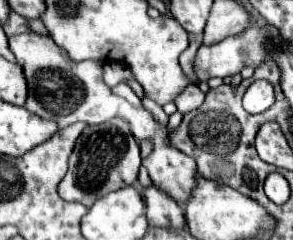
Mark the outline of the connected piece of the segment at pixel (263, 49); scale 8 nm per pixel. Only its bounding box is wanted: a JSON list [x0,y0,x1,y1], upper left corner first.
[193,25,267,81]

